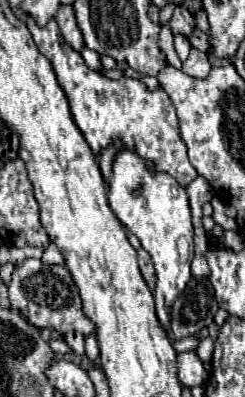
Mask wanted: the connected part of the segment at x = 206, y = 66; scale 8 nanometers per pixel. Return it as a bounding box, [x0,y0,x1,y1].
[181,49,211,79]

